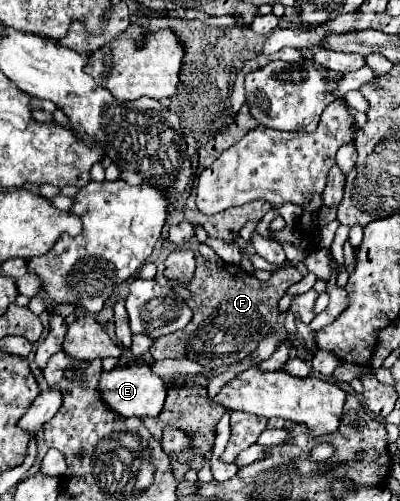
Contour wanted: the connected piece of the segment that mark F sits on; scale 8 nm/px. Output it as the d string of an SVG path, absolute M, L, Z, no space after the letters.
M199 258L195 276L185 286L191 292L191 300L187 304L193 310L193 318L183 330L157 338L151 348L151 356L155 360L189 358L207 368L247 358L275 328L279 320L277 302L285 296L285 290L299 280L301 272L297 268L283 268L267 282L261 282L253 274L243 272L241 266L233 266L223 260L209 262Z

